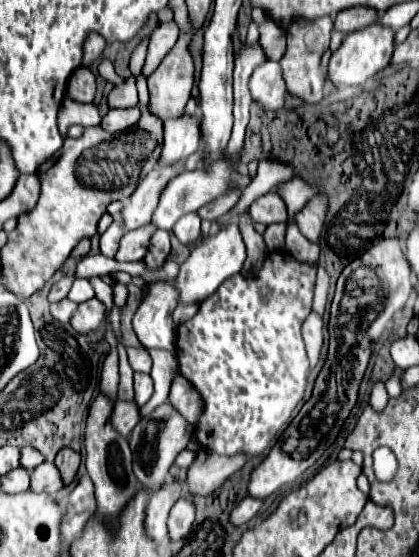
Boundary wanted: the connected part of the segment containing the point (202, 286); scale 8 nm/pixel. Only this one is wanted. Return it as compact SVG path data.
M238 223L224 225L216 235L204 237L188 255L188 259L180 265L180 273L176 277L176 287L182 303L202 303L210 293L214 293L228 277L240 273L246 261L246 245L240 237Z

